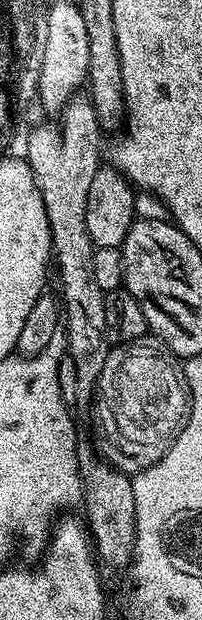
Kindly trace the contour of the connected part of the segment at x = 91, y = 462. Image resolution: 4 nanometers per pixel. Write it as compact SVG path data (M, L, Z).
M80 445L79 477L83 479L82 505L87 506L86 523L93 535L93 546L98 557L111 566L126 567L135 552L135 501L133 481L128 475L116 470L110 462L97 453L96 447Z

